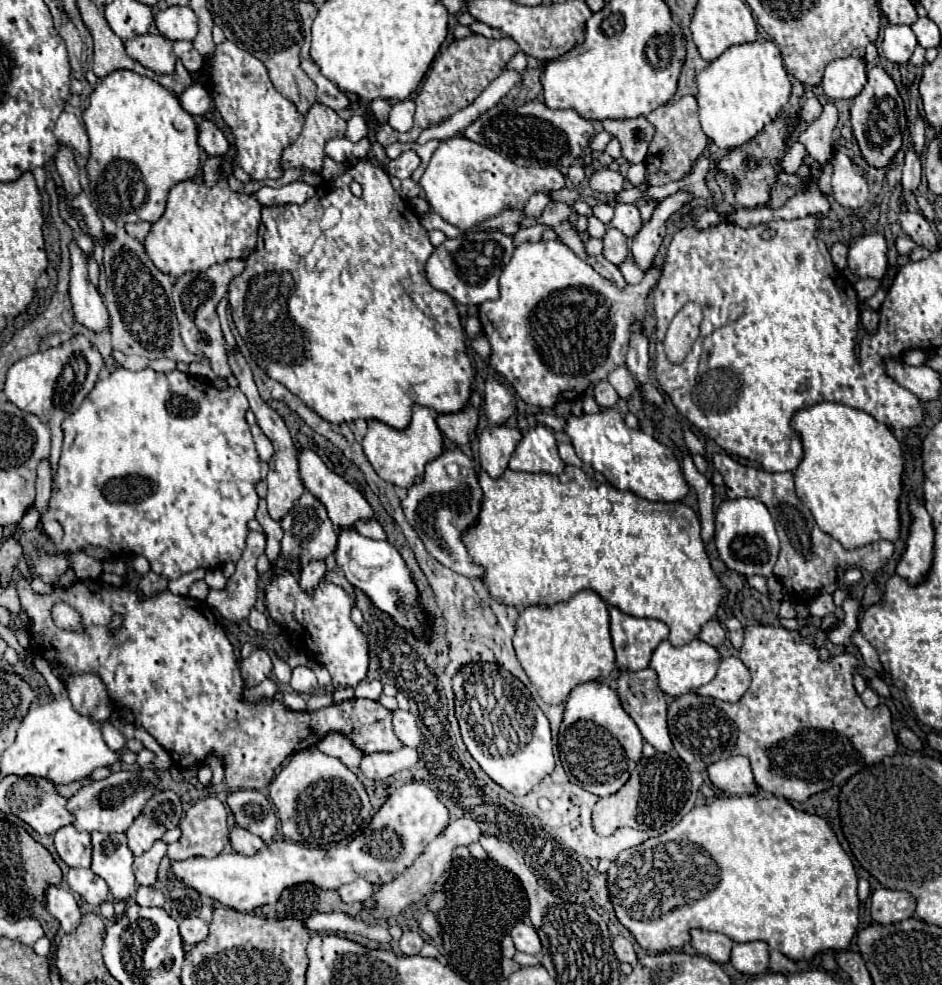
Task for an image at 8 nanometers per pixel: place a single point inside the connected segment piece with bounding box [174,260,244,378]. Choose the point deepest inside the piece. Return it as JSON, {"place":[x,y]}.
{"place":[196,294]}

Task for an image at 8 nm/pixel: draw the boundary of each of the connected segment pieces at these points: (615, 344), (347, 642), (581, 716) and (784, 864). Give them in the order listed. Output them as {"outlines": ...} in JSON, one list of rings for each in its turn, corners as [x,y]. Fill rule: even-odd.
{"outlines":[[[[540,240],[516,246],[512,260],[500,274],[500,298],[482,302],[478,308],[482,332],[492,346],[490,366],[528,406],[552,408],[562,400],[574,402],[574,398],[582,398],[590,384],[608,380],[608,374],[626,362],[632,336],[630,326],[642,326],[648,292],[659,278],[660,270],[652,267],[646,271],[640,284],[618,288],[560,240]]],[[[282,574],[266,586],[266,602],[270,616],[294,634],[296,642],[304,642],[304,652],[308,652],[318,664],[326,666],[332,682],[336,686],[356,686],[368,672],[368,640],[360,628],[350,620],[350,608],[354,600],[344,588],[330,582],[320,582],[314,594],[306,594],[298,586],[298,574]]],[[[592,680],[578,684],[564,704],[558,752],[564,770],[576,778],[584,790],[604,798],[626,784],[642,758],[642,734],[618,702],[616,690],[604,682]]],[[[752,794],[715,797],[710,804],[694,806],[674,828],[668,832],[648,838],[642,844],[624,850],[618,854],[618,858],[608,868],[608,894],[612,908],[616,912],[616,918],[624,928],[630,930],[630,934],[636,938],[636,942],[648,950],[648,952],[668,952],[674,948],[682,948],[690,942],[690,930],[712,930],[722,932],[734,942],[752,942],[752,940],[764,940],[772,950],[780,950],[784,956],[792,960],[810,960],[814,954],[824,950],[846,950],[850,946],[850,940],[856,934],[858,928],[858,894],[856,894],[858,878],[856,870],[852,866],[852,860],[838,844],[832,828],[826,824],[824,818],[812,816],[806,812],[800,812],[790,806],[788,800],[776,798],[776,796],[752,796]]]]}

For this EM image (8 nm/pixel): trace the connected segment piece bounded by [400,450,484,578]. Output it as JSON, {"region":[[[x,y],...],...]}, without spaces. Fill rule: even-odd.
{"region":[[[448,450],[436,460],[426,464],[426,470],[422,474],[422,482],[414,484],[408,488],[408,496],[400,502],[406,520],[410,526],[416,530],[420,540],[424,542],[426,550],[444,566],[450,570],[468,576],[468,578],[482,578],[484,568],[476,566],[472,558],[468,556],[466,546],[462,544],[462,532],[470,526],[476,524],[480,506],[482,506],[482,488],[478,484],[474,464],[472,460],[460,452],[460,450]],[[448,464],[458,464],[460,466],[460,478],[452,480],[446,474]]]}

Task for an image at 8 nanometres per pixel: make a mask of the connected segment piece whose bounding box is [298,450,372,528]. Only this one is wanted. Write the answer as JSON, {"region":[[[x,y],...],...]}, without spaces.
{"region":[[[298,450],[298,464],[300,464],[300,476],[302,476],[302,484],[304,488],[314,494],[328,510],[328,518],[332,520],[334,526],[340,526],[340,528],[352,528],[356,520],[362,520],[362,518],[370,518],[372,516],[372,508],[370,504],[366,502],[366,498],[356,490],[352,488],[342,476],[334,474],[324,462],[322,458],[312,452],[312,450]]]}

